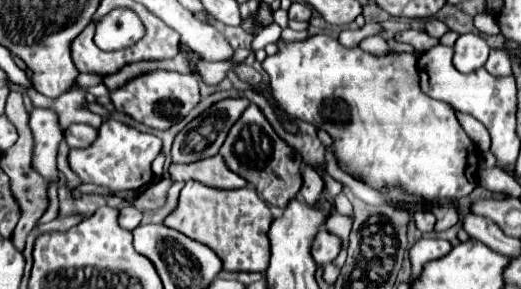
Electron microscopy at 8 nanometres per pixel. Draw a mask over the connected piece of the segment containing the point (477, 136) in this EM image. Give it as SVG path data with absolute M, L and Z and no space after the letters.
M455 111L455 117L459 119L461 127L463 127L465 133L469 135L469 139L475 143L475 147L477 147L481 153L483 153L483 151L489 151L491 141L489 141L489 133L487 133L487 129L485 129L475 117L471 117L471 115L465 115L465 113Z

